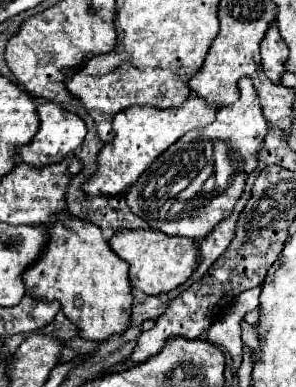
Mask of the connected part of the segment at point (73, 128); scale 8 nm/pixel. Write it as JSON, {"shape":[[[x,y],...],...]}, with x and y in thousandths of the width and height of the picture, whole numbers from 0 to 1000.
{"shape":[[[139,266],[132,271],[132,339],[125,349],[91,370],[91,380],[64,380],[57,385],[57,411],[78,411],[84,421],[98,426],[118,426],[118,432],[145,432],[145,426],[166,426],[166,421],[193,421],[206,411],[220,411],[240,390],[253,390],[280,359],[287,359],[287,318],[267,297],[213,282],[206,271],[193,266]]]}

